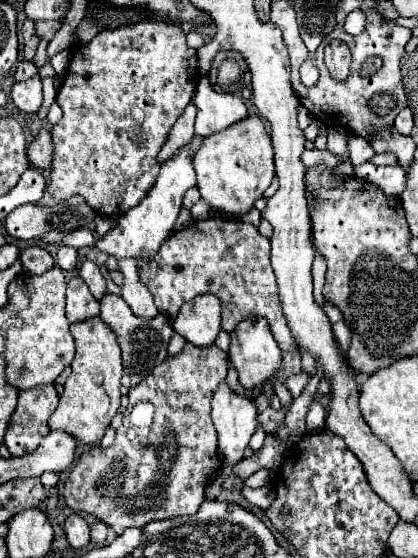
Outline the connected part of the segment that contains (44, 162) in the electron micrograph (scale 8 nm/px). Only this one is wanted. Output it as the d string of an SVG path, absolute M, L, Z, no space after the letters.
M40 129L38 137L28 145L30 165L36 169L48 169L52 165L52 157L54 157L52 135L48 129Z

